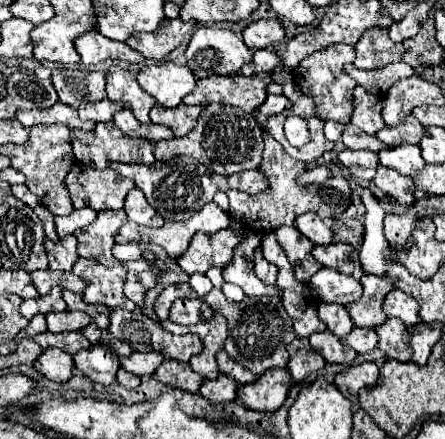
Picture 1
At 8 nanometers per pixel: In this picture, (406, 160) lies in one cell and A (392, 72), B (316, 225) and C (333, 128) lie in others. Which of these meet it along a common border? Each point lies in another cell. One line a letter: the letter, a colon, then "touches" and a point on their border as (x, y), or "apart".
A: apart
B: apart
C: apart

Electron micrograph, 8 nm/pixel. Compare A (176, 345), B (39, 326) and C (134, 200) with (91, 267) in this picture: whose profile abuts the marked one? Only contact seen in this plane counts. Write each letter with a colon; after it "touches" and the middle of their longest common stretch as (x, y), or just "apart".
A: touches (123, 308)
B: apart
C: apart

